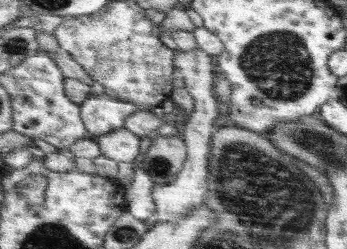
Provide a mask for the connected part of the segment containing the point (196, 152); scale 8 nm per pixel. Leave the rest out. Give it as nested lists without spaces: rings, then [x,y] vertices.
[[[199,47],[190,51],[176,49],[175,64],[183,75],[184,87],[193,97],[194,111],[187,115],[185,130],[183,130],[188,154],[182,170],[179,171],[173,182],[152,188],[152,199],[156,204],[158,222],[177,222],[206,200],[209,155],[211,152],[210,142],[213,133],[216,131],[216,125],[221,122],[223,112],[223,108],[214,94],[216,70],[214,57]]]

